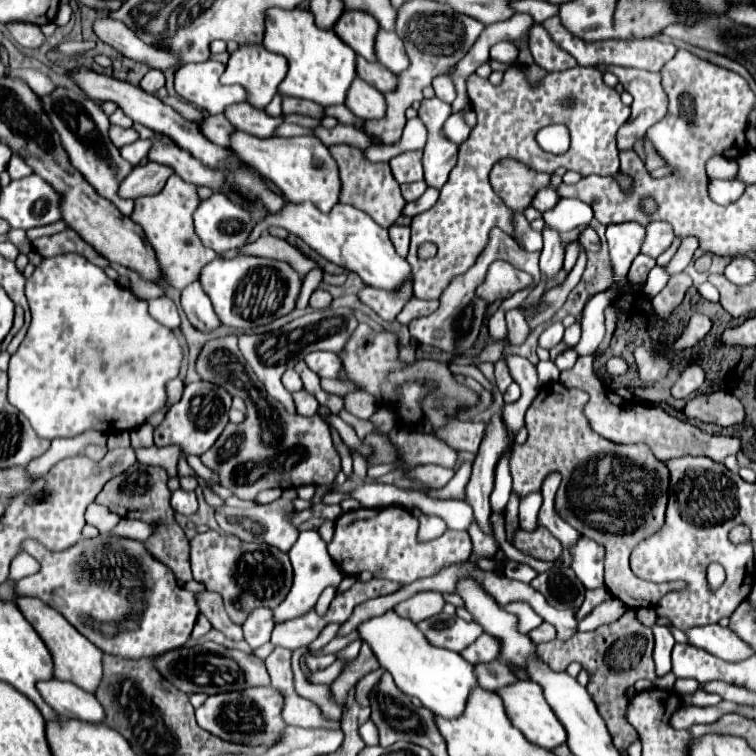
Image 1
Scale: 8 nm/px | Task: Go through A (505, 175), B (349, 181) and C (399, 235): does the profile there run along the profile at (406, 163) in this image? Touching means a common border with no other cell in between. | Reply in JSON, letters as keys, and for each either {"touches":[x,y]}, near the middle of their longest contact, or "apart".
{"A":"apart","B":{"touches":[392,174]},"C":"apart"}

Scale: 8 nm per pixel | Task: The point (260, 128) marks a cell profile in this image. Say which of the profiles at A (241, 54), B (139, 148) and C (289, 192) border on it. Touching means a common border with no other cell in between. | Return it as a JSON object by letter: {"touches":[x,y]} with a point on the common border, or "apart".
{"A":{"touches":[255,105]},"B":"apart","C":{"touches":[255,135]}}

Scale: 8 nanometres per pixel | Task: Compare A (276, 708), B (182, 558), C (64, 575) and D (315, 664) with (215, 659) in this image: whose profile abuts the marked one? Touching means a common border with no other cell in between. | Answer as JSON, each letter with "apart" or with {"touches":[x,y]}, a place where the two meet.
{"A":{"touches":[236,690]},"B":"apart","C":{"touches":[168,650]},"D":"apart"}

